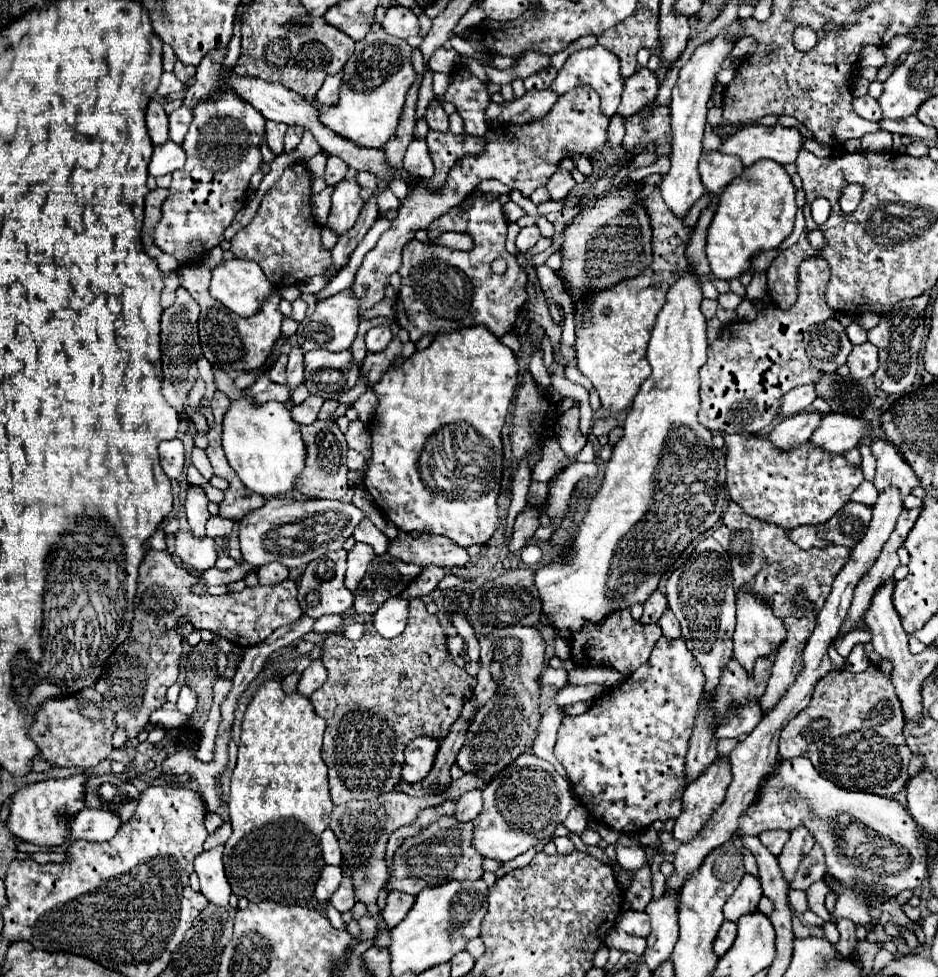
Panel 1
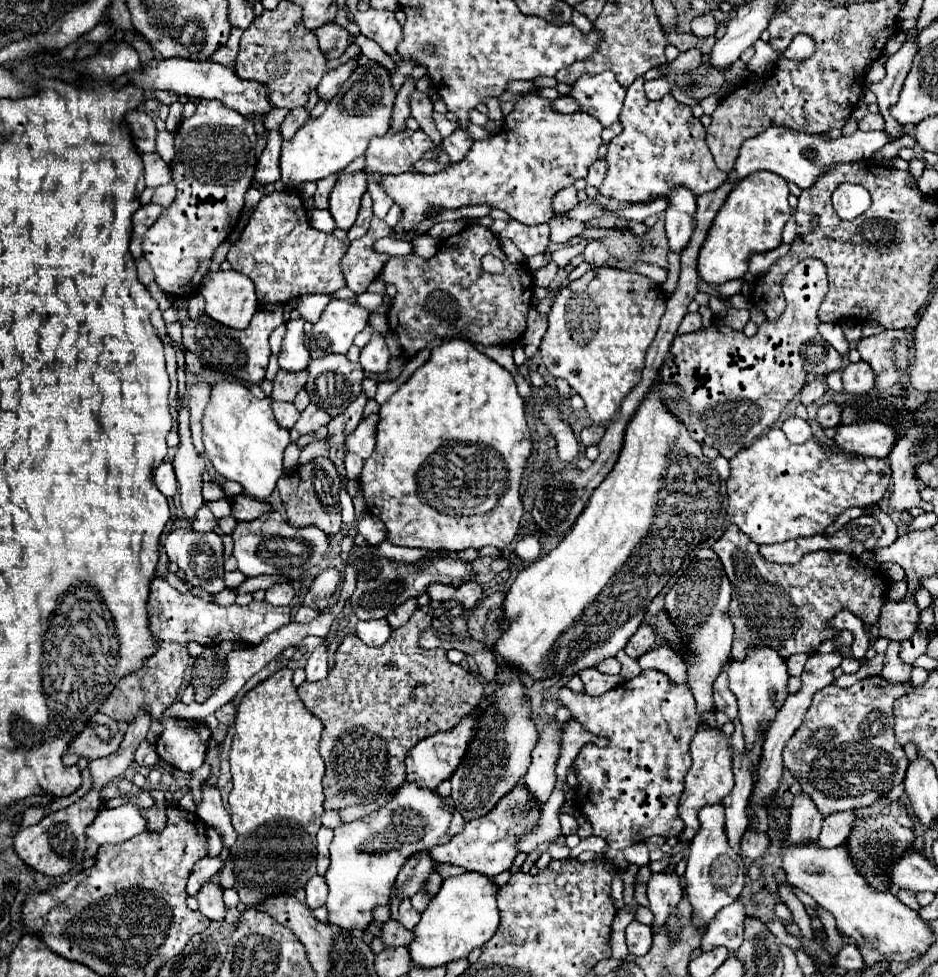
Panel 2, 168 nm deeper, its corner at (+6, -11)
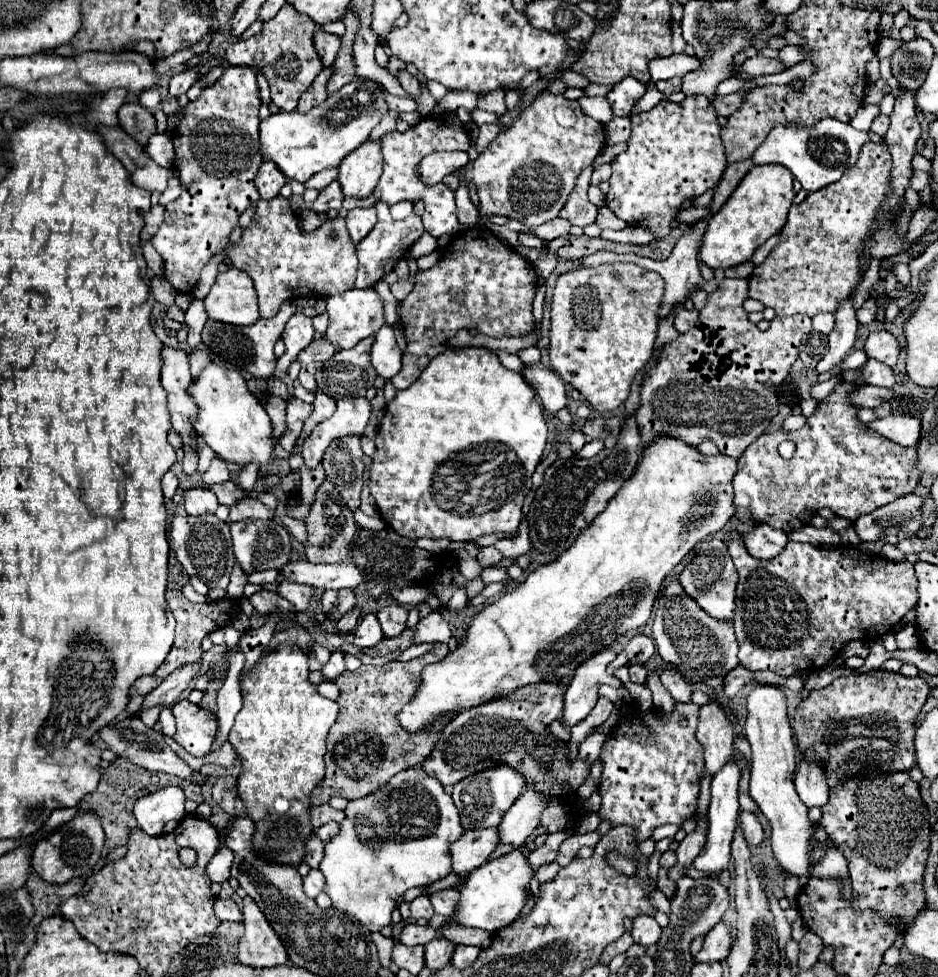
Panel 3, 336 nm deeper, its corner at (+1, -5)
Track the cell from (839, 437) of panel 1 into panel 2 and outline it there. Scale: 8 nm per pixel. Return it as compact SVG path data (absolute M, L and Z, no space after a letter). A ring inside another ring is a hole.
M863 422L863 424L841 426L833 442L853 454L887 458L899 434L901 430L897 426L889 426L881 422Z

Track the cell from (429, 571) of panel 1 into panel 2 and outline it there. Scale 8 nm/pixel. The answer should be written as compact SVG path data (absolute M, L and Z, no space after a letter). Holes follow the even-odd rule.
M407 600L405 604L397 606L385 620L387 620L387 624L389 624L393 630L397 630L397 628L401 628L401 626L411 618L411 614L415 612L415 608L417 608L417 600Z

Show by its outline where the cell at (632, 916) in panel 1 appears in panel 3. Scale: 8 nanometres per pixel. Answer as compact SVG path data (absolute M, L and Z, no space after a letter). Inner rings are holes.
M638 916L632 922L632 936L634 942L640 946L652 946L660 938L660 926L652 916Z

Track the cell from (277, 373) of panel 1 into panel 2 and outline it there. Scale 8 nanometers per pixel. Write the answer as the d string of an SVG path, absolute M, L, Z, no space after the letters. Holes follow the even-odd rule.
M279 370L275 382L273 382L273 394L271 398L275 400L287 400L293 402L297 392L303 390L305 382L307 382L309 372L301 370L301 372L287 372L287 370Z

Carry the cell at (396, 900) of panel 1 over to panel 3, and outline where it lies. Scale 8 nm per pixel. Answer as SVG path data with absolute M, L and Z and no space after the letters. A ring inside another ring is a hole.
M428 896L414 898L410 902L410 912L412 912L412 918L416 918L416 920L430 920L434 916L434 910L432 910Z

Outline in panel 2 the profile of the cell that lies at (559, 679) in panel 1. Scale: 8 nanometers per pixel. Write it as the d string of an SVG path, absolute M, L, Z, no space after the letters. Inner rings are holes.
M643 670L637 678L623 682L601 696L575 694L562 687L559 700L573 712L585 730L609 740L605 748L593 742L585 744L575 758L579 778L579 786L575 788L575 806L593 824L593 834L605 838L611 850L625 850L637 842L645 842L649 836L679 836L685 828L679 818L679 796L683 792L685 774L691 768L689 744L699 722L689 686L675 686L665 674L657 670Z

